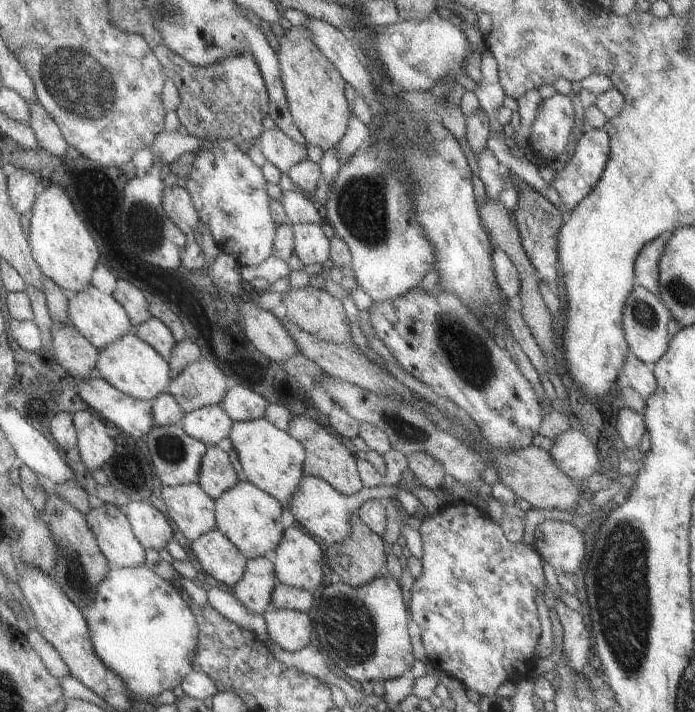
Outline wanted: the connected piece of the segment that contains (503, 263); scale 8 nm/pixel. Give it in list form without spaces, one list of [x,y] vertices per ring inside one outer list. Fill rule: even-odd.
[[[496,247],[491,252],[491,259],[494,278],[499,290],[506,297],[509,304],[520,311],[521,298],[519,297],[519,292],[521,280],[516,267],[508,258],[508,255]]]

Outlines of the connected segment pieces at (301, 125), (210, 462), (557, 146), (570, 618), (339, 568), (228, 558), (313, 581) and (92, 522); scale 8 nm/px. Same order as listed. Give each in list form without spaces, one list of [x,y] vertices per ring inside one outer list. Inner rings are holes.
[[[302,25],[286,29],[278,40],[281,81],[294,124],[304,135],[306,144],[319,146],[322,150],[337,146],[352,114],[344,95],[345,80]]]
[[[217,444],[207,447],[201,460],[201,472],[197,480],[201,489],[216,500],[238,481],[228,453]]]
[[[553,94],[538,107],[530,127],[528,143],[532,150],[548,165],[561,154],[569,142],[570,131],[576,122],[574,101],[570,94]]]
[[[556,599],[555,610],[564,630],[563,654],[569,658],[569,664],[578,675],[587,662],[590,652],[591,631],[587,625],[587,618],[577,610],[568,608],[564,602]]]
[[[352,513],[349,518],[350,534],[344,542],[327,545],[326,558],[335,572],[335,579],[341,580],[353,587],[359,587],[373,578],[386,573],[386,546],[384,540],[360,520],[358,513]]]
[[[216,529],[193,540],[192,552],[203,568],[203,578],[213,583],[222,582],[233,587],[242,578],[247,565],[247,558]]]
[[[297,524],[288,527],[276,547],[274,560],[278,583],[301,588],[311,593],[322,584],[322,548],[316,538]]]
[[[94,502],[85,519],[108,563],[120,568],[145,564],[145,548],[134,536],[123,509]]]

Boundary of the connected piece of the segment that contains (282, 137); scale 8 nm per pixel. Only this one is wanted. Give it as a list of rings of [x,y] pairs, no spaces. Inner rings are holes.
[[[278,128],[264,129],[257,144],[266,160],[284,173],[307,158],[306,145],[296,142]]]

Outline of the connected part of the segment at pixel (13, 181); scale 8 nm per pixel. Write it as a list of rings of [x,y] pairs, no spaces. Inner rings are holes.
[[[15,169],[7,177],[7,191],[12,208],[22,214],[29,212],[41,189],[34,174],[26,169]]]

